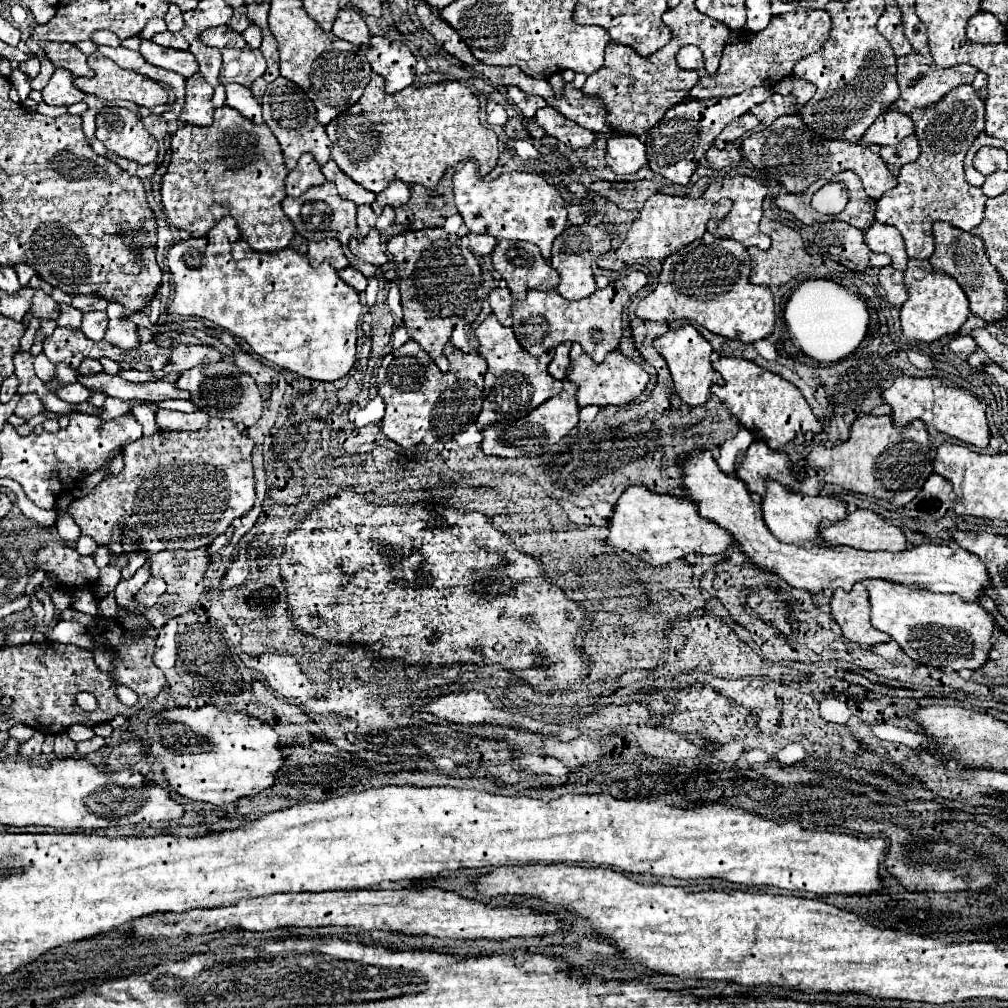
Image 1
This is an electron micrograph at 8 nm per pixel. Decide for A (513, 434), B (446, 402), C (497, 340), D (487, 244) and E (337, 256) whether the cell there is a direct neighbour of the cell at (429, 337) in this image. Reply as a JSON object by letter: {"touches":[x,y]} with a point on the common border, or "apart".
{"A":"apart","B":{"touches":[420,344]},"C":"apart","D":{"touches":[469,248]},"E":"apart"}

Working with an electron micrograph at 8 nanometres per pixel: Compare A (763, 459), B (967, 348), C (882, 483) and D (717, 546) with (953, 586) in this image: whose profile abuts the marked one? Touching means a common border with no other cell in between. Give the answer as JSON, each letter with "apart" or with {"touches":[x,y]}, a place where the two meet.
{"A":{"touches":[743,482]},"B":"apart","C":"apart","D":{"touches":[710,520]}}

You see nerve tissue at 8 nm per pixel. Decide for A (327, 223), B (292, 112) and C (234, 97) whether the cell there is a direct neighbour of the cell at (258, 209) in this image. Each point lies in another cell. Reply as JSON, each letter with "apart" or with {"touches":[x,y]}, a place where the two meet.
{"A":{"touches":[287,216]},"B":{"touches":[278,144]},"C":{"touches":[243,115]}}

